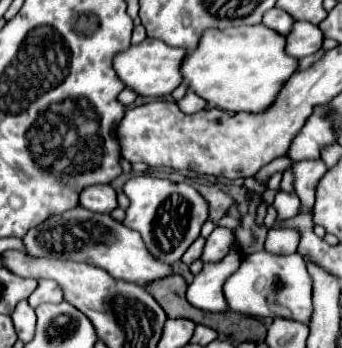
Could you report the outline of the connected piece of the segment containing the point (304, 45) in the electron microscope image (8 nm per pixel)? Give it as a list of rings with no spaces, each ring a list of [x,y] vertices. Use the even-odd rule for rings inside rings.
[[[295,22],[293,30],[287,36],[287,54],[293,58],[305,58],[321,50],[323,34],[315,24]]]

